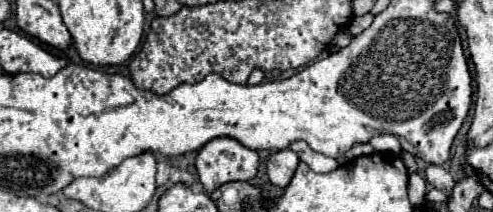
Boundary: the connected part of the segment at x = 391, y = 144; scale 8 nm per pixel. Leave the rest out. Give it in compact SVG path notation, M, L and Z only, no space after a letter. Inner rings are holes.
M380 134L380 136L374 136L374 138L370 140L370 144L372 144L372 148L378 150L378 152L390 152L390 154L396 154L396 156L402 152L400 142L398 142L394 136L384 136L384 134Z

